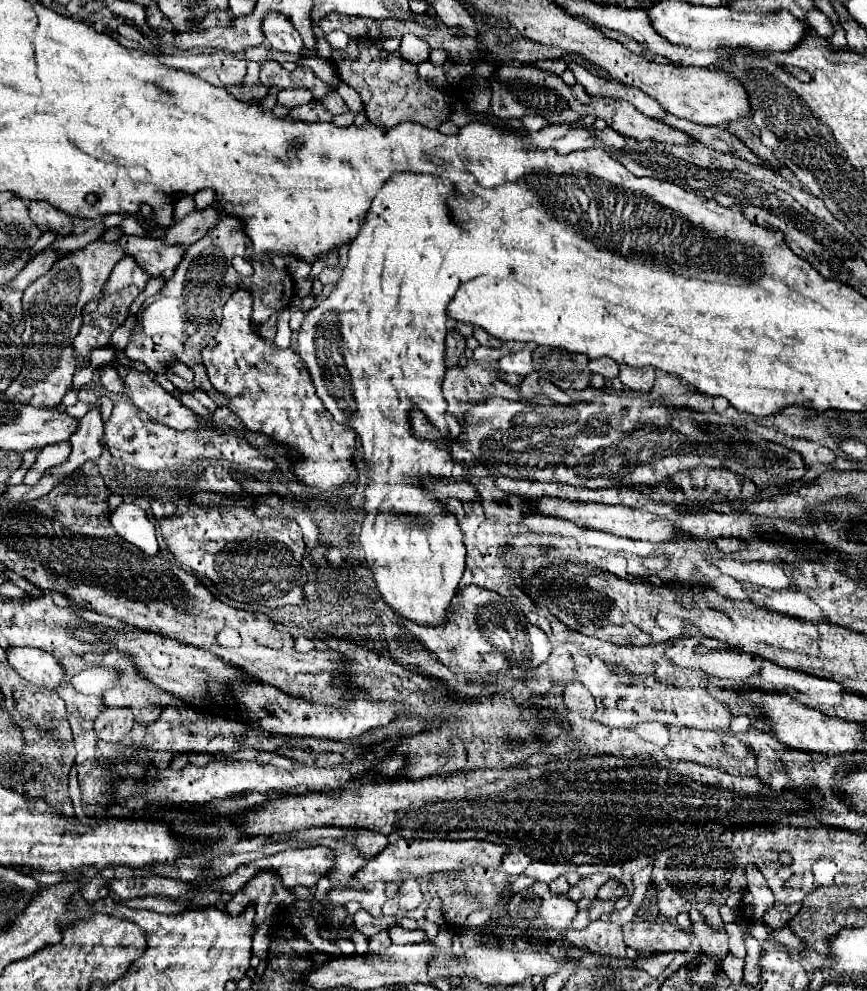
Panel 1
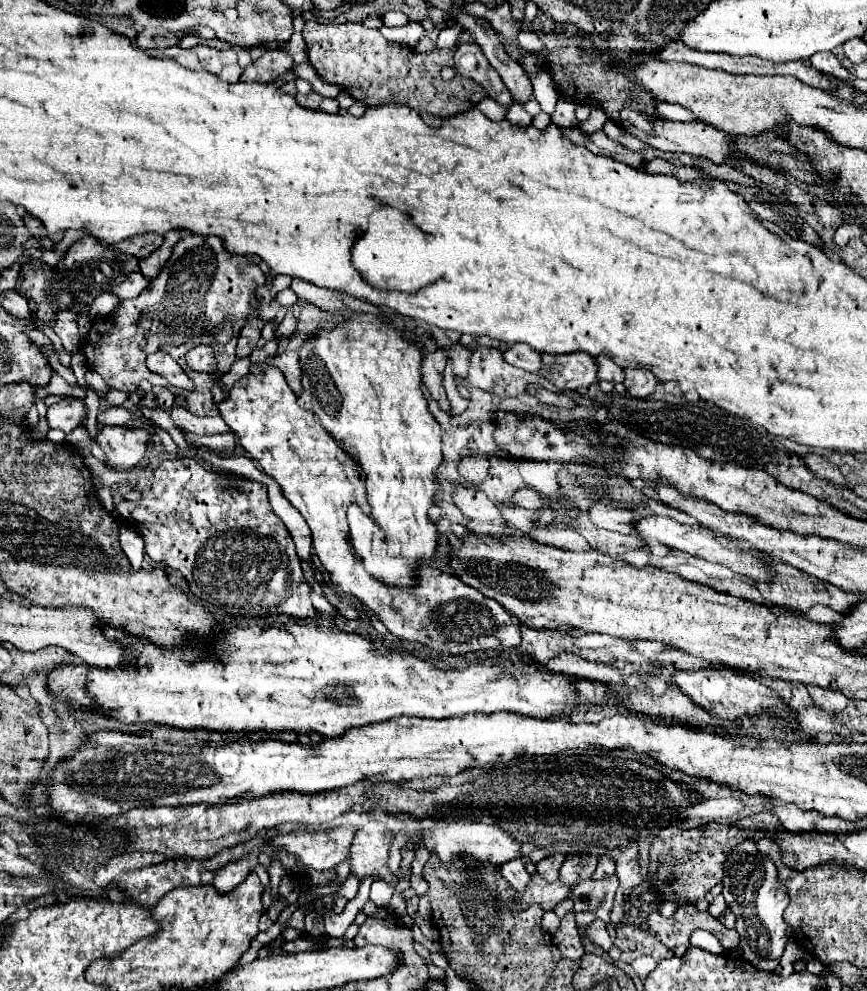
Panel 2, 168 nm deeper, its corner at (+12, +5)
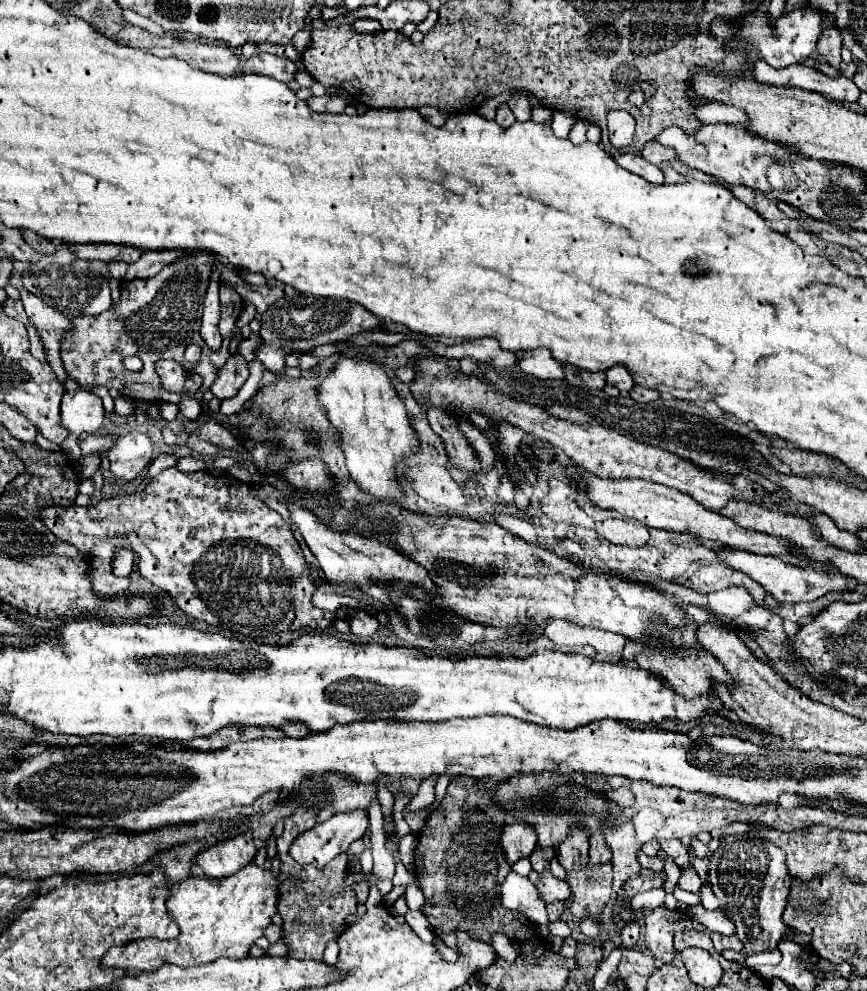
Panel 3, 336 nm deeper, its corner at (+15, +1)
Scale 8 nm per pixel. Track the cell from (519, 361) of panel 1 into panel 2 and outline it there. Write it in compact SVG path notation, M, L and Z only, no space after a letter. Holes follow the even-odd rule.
M515 343L505 353L503 359L523 371L537 373L541 369L541 355L533 347L527 347L527 343Z

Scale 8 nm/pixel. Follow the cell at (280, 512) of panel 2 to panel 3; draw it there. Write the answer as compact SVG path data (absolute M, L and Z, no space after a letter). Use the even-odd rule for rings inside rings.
M358 611L358 615L352 615L352 619L346 619L350 625L350 633L358 635L358 637L370 637L376 629L378 629L378 621L376 617Z

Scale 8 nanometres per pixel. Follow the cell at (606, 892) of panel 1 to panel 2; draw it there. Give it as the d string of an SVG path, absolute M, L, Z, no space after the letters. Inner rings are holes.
M601 855L599 863L597 863L597 869L593 873L593 879L605 879L607 875L613 875L613 873L615 873L615 861L611 857Z

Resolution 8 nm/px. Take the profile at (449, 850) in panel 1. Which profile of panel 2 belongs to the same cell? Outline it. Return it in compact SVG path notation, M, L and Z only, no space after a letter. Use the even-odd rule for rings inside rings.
M426 818L422 822L423 845L431 853L437 853L439 861L449 863L453 857L459 857L461 853L465 853L465 855L471 855L473 859L479 859L479 861L503 865L511 859L521 857L521 843L517 839L511 839L511 835L507 831L503 831L501 827L483 825L483 823L469 823L469 821L459 821L459 823L449 825L443 821L434 822Z

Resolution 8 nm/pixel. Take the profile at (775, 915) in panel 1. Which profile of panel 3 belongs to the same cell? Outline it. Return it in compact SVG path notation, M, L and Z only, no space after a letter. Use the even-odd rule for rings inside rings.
M748 833L738 835L726 835L720 839L720 847L710 859L710 885L714 895L718 897L720 905L728 911L732 923L736 925L734 935L742 941L744 949L742 953L762 953L762 951L774 951L778 943L788 933L788 927L784 927L782 911L786 907L786 897L790 891L792 877L788 873L788 867L784 863L784 851L760 837L750 837Z

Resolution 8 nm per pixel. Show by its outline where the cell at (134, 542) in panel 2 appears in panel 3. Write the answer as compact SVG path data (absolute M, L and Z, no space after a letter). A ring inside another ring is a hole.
M128 547L116 549L116 559L112 559L112 573L116 577L130 577L134 571L134 551Z

